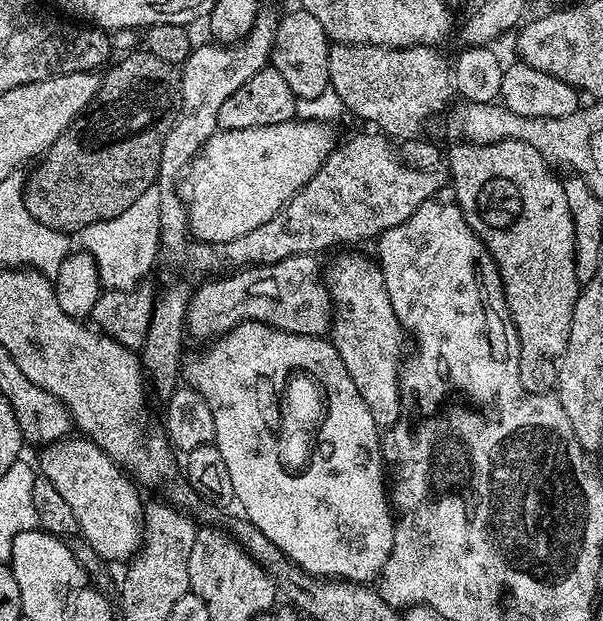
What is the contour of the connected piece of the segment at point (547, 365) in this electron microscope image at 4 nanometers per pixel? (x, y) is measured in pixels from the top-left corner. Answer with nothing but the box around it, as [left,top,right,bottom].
[446,140,582,394]

